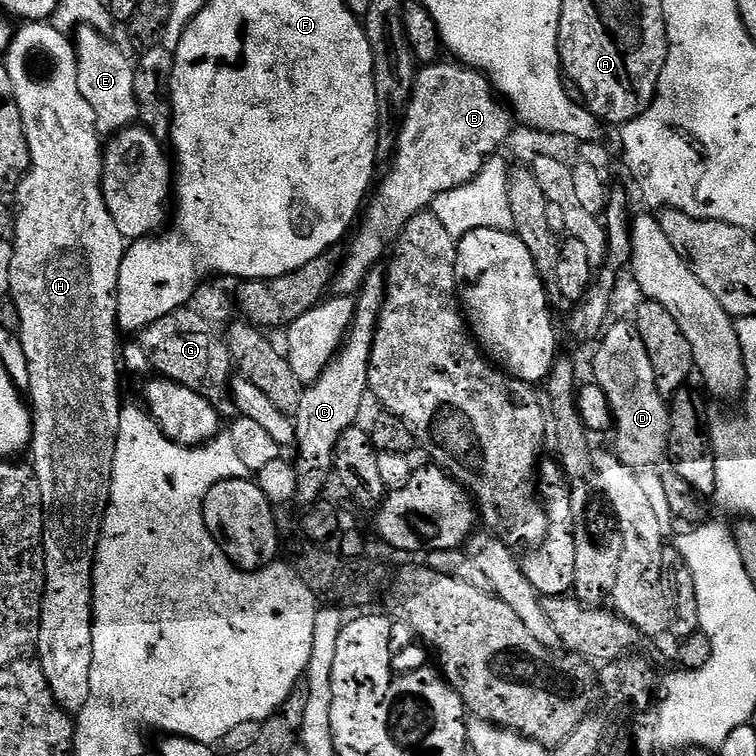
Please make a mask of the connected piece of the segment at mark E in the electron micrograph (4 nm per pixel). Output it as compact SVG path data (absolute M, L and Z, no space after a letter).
M79 27L74 32L76 50L76 69L78 70L78 90L82 90L82 98L90 102L90 110L94 110L96 131L101 137L111 138L123 128L131 128L137 123L140 111L134 98L133 61L119 48L119 43L110 41L98 30Z

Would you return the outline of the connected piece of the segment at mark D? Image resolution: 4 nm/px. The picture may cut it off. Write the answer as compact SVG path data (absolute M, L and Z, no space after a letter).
M635 323L616 324L610 328L603 333L604 341L592 360L592 372L596 375L593 376L594 383L602 389L610 402L616 432L616 457L626 467L641 470L665 459L668 450L669 401L654 382L650 354L646 354L646 346L642 346L642 338Z

